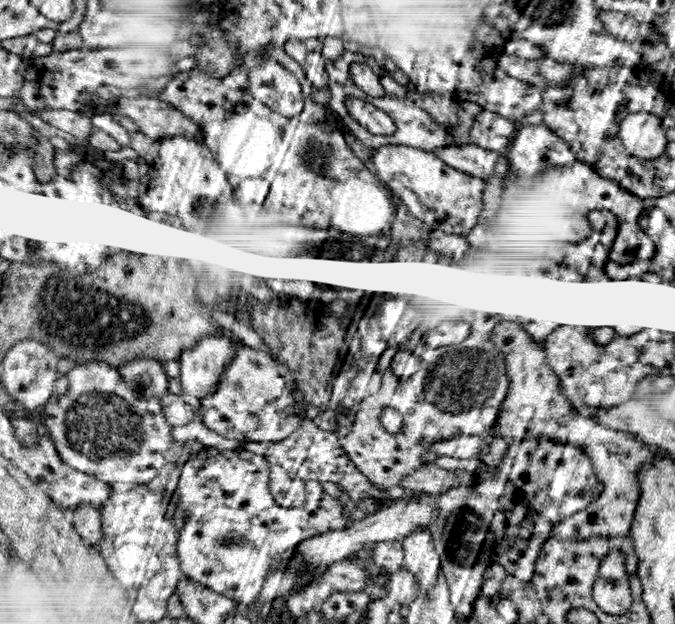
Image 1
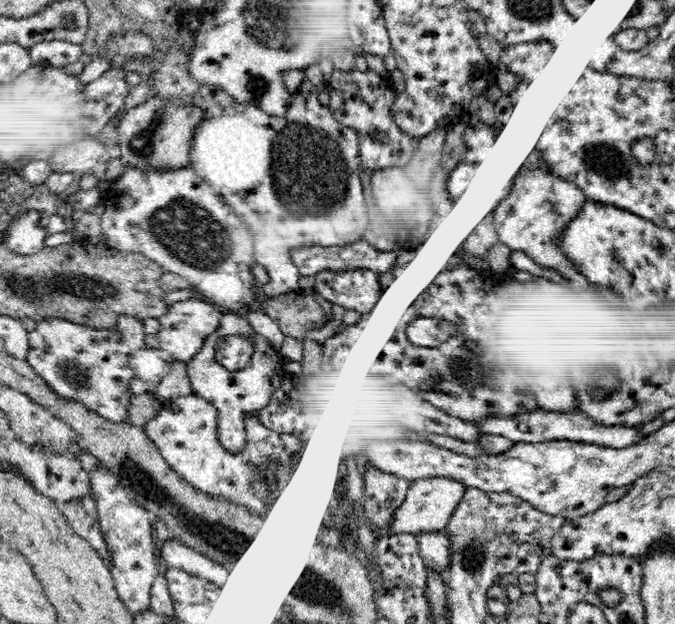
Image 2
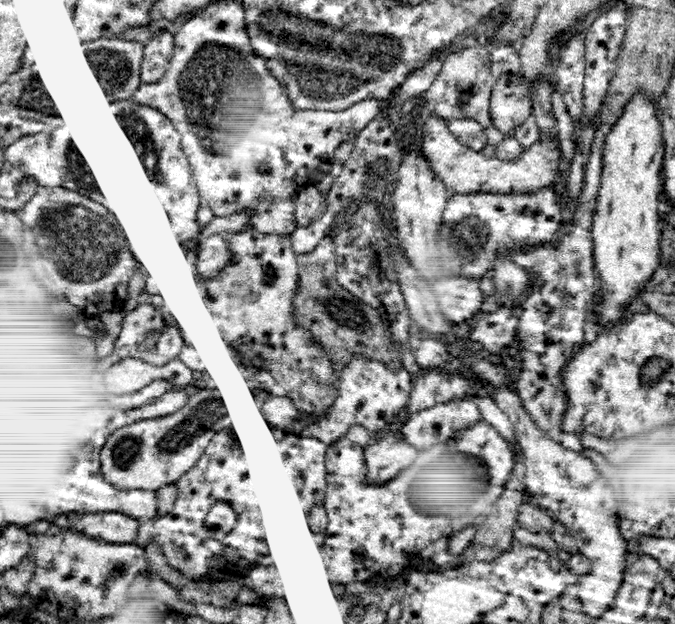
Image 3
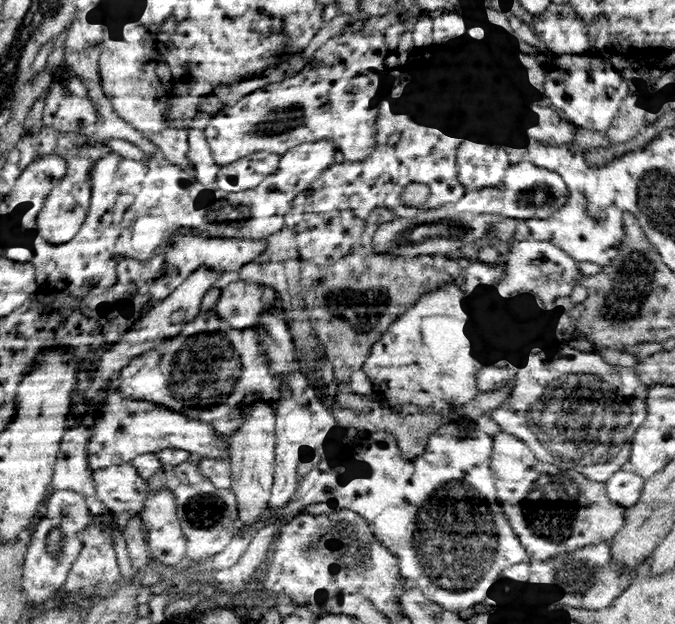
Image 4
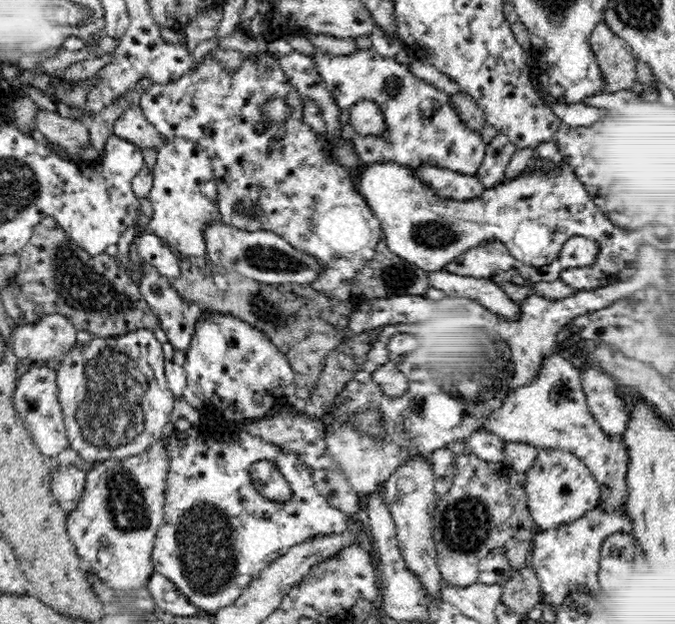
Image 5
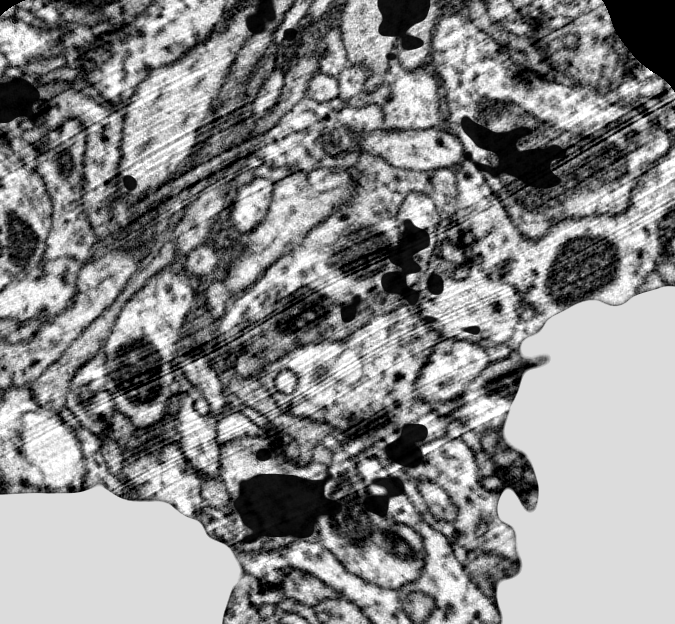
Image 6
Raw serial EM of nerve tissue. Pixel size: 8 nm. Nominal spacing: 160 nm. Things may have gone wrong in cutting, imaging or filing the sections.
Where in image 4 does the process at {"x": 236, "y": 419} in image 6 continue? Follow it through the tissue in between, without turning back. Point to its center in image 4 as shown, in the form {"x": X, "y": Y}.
{"x": 280, "y": 116}

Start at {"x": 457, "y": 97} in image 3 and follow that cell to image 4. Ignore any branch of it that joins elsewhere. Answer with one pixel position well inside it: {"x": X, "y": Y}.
{"x": 206, "y": 515}

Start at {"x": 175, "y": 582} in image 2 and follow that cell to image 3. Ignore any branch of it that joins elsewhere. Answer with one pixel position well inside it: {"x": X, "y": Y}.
{"x": 158, "y": 52}

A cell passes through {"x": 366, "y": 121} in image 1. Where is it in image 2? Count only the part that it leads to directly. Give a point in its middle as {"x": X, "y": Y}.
{"x": 302, "y": 185}

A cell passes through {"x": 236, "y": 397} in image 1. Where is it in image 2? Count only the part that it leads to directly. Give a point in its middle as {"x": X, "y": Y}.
{"x": 235, "y": 394}

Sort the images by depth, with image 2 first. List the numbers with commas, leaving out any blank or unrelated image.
2, 1, 5, 4, 3, 6

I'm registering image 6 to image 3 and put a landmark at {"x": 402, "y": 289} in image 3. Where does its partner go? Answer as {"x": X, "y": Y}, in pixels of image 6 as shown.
{"x": 306, "y": 252}

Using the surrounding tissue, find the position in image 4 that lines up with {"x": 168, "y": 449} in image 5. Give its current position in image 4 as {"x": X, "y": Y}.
{"x": 503, "y": 453}

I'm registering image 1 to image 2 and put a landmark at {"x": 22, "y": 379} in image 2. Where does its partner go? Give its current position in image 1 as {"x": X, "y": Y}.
{"x": 47, "y": 427}

